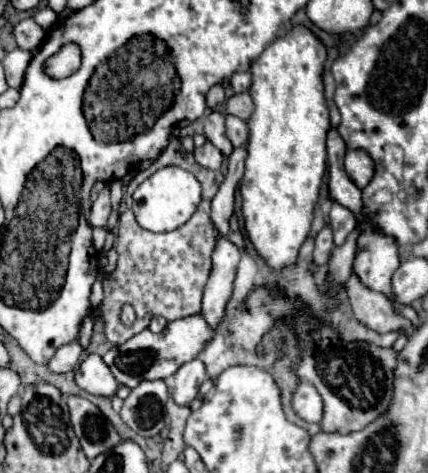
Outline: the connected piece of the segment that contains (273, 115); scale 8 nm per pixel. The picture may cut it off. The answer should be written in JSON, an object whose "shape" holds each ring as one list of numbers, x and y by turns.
{"shape":[[293,27,293,31,285,37,273,41,257,61,251,65,253,85,249,89,255,111,249,123,249,143,247,143,247,161,245,161,245,175,239,185,239,193,243,199,243,219,245,231,253,247,257,249,259,257,275,271,295,265,297,253,301,243,305,241,311,221,313,209,319,199,321,181,325,175,327,151,325,139,331,127,329,111,323,97,323,63,327,59,325,45,305,27]]}

